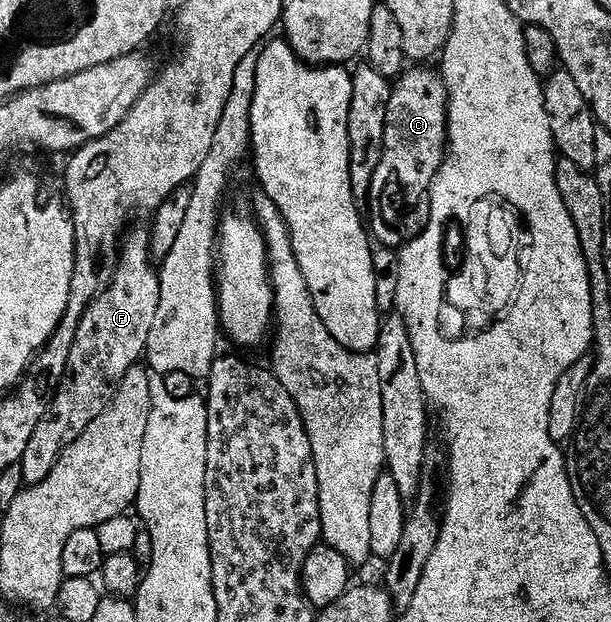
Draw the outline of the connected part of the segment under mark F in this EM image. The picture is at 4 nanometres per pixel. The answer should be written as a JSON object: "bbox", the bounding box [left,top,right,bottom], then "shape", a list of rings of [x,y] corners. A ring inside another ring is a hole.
{"bbox":[19,224,161,486],"shape":[[[135,224],[126,231],[121,243],[119,267],[113,280],[81,316],[77,340],[73,340],[73,352],[69,354],[69,364],[59,391],[41,424],[37,424],[37,432],[33,432],[33,440],[29,440],[25,448],[25,456],[21,456],[19,467],[27,486],[41,484],[77,436],[81,436],[101,412],[111,407],[121,380],[125,380],[125,372],[140,365],[147,353],[157,304],[161,304],[161,284],[151,253],[151,232],[146,225]]]}

